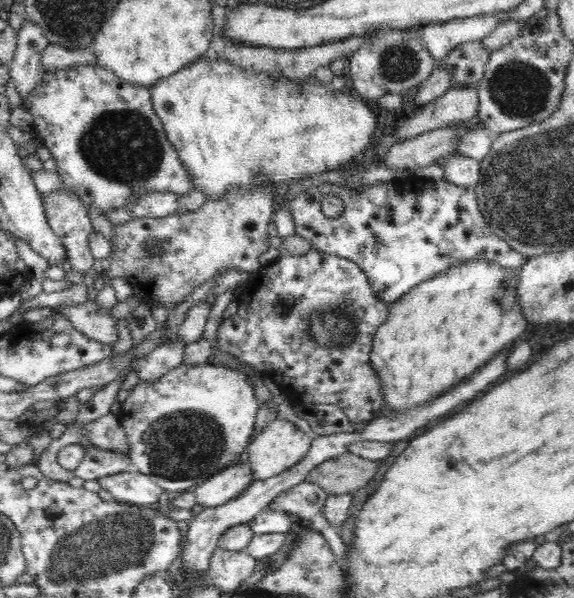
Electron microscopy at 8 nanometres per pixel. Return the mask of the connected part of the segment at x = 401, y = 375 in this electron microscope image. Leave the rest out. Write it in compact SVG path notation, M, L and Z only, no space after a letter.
M472 258L456 262L444 272L438 272L416 284L390 305L386 322L374 333L370 355L371 363L382 379L385 411L410 408L440 396L450 386L458 384L462 378L486 364L506 344L520 338L520 334L526 330L526 320L517 300L516 286L516 270L508 270L508 267L500 266L497 262Z

